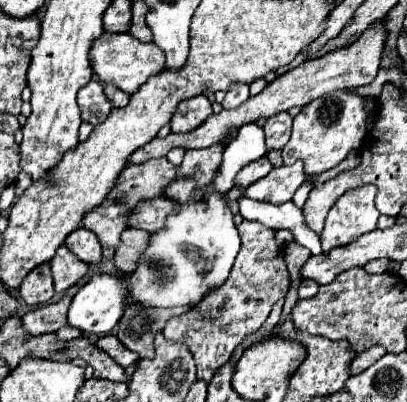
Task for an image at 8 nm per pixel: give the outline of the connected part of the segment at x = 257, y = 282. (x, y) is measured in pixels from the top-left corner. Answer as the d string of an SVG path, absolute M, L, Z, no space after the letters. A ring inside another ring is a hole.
M243 220L238 232L242 238L242 248L230 278L220 288L210 292L196 308L172 318L164 326L164 336L168 340L182 342L190 348L198 366L198 378L206 382L210 382L214 372L232 358L234 348L246 334L260 330L260 326L268 320L274 302L284 298L290 288L290 272L284 262L284 248L276 244L274 230L260 222Z

